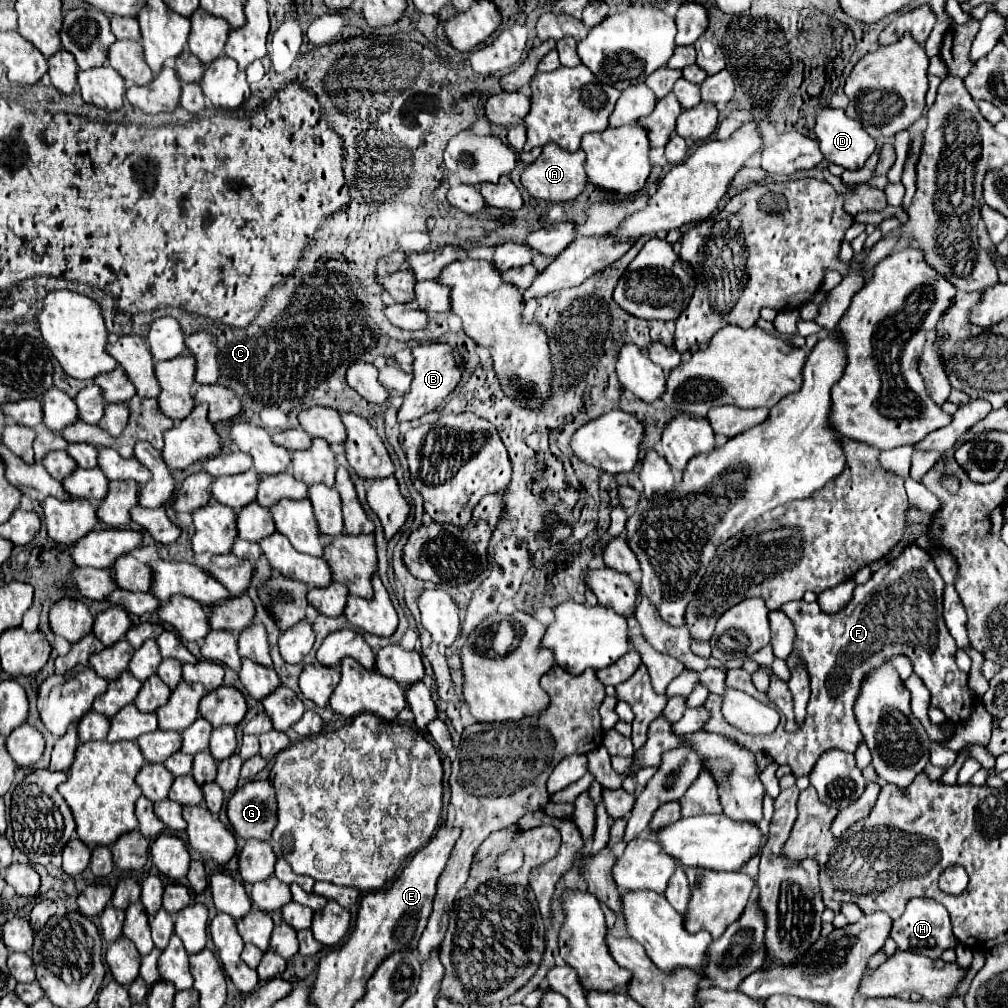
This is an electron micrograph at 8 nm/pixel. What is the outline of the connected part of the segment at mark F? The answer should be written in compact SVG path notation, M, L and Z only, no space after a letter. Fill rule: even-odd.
M911 544L899 558L887 564L887 570L885 566L879 568L869 582L857 586L853 600L837 614L821 612L817 602L807 604L803 600L793 600L783 604L779 610L787 614L795 626L789 666L793 668L797 662L805 662L809 672L811 700L807 720L793 734L784 727L761 736L743 734L723 722L723 696L711 694L705 702L705 708L711 710L711 720L705 724L705 730L723 734L753 754L767 752L773 762L791 766L797 778L807 776L825 750L843 748L855 752L864 741L855 722L853 702L865 674L881 666L893 654L905 654L911 658L915 674L921 676L931 692L931 706L939 708L951 722L965 722L973 710L973 696L967 688L967 674L955 664L957 646L943 620L943 590L945 582L931 554Z

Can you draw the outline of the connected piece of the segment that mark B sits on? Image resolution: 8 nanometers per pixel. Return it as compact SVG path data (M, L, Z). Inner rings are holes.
M431 342L431 344L417 344L413 348L413 384L409 394L405 396L403 406L399 408L399 422L405 420L415 420L421 418L423 414L429 414L433 410L437 410L437 406L455 390L455 386L459 384L463 370L465 370L465 360L455 352L455 348L451 348L445 342Z

